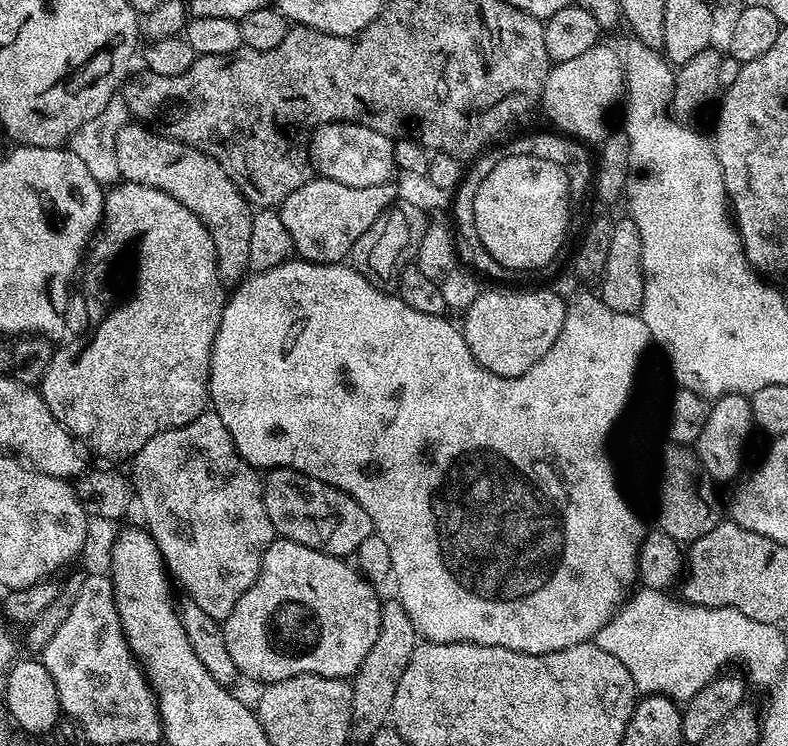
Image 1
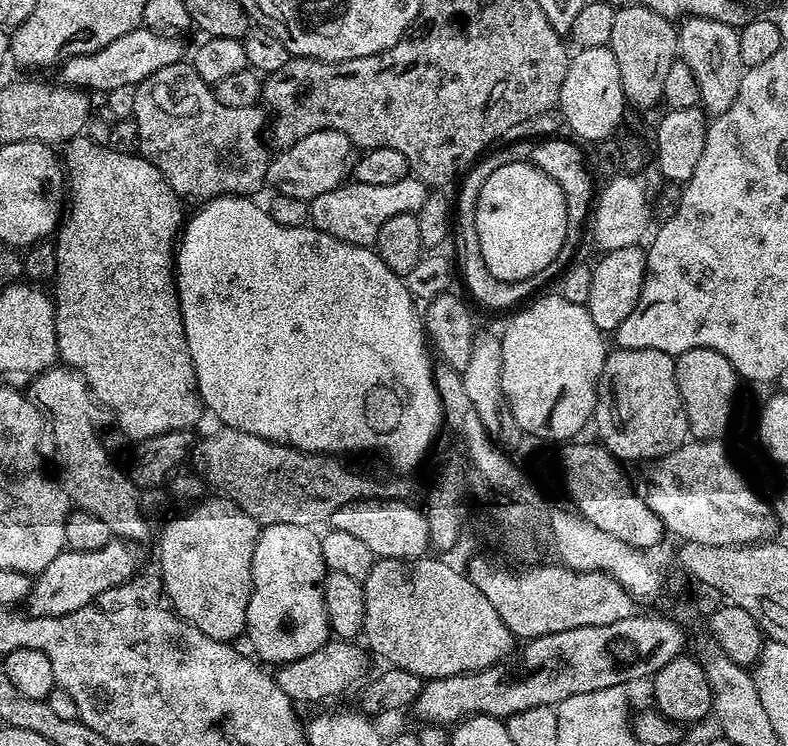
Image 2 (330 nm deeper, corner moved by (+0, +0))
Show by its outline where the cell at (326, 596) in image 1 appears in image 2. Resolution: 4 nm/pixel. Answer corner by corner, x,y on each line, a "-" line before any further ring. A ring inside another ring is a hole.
270,524
261,527
260,537
254,546
252,593
246,610
248,623
246,640
252,643
253,650
251,651
261,661
269,660
272,666
288,664
298,658
306,658
306,654
314,654
314,650
318,650
330,640
323,586
326,569
322,558
320,536
316,531
317,529
312,526

